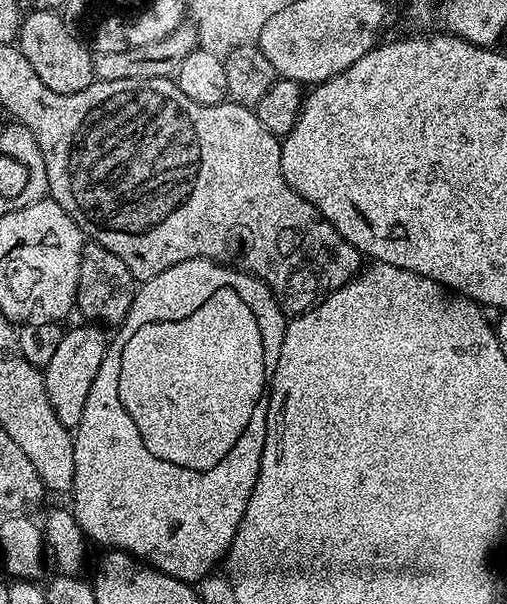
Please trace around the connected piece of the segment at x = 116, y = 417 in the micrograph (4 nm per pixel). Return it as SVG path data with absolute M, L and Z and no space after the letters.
M196 257L195 259L187 259L189 265L175 263L171 267L167 267L167 271L163 271L163 275L155 275L152 279L144 282L138 288L137 294L133 296L133 302L129 308L129 314L121 322L116 330L117 338L108 342L105 358L99 367L99 375L95 375L95 383L91 383L91 392L87 395L87 407L83 407L83 419L78 423L73 446L75 447L75 479L73 480L73 488L71 490L71 498L73 497L73 505L71 504L71 512L76 519L79 527L85 533L86 538L90 542L98 541L104 548L109 551L119 553L129 553L132 557L136 557L157 569L161 573L171 575L180 581L188 581L190 583L198 583L217 564L222 564L223 558L229 552L229 544L235 539L235 531L239 527L239 523L243 519L243 511L247 511L247 499L251 499L251 491L257 482L259 475L259 467L261 466L261 452L265 446L265 438L257 437L257 425L261 425L261 421L256 421L254 417L251 423L246 423L245 429L237 429L239 431L239 439L235 439L235 444L231 451L223 452L218 450L214 462L207 467L207 471L195 471L194 469L184 469L183 467L175 467L175 463L167 463L167 459L162 459L156 452L149 449L149 443L143 435L139 435L139 426L135 424L135 419L131 419L131 415L127 411L127 407L123 407L123 399L119 392L119 374L121 374L122 366L125 360L125 348L130 345L131 338L134 337L135 331L139 331L147 323L159 323L159 302L165 301L165 297L207 297L211 299L219 289L225 289L225 285L229 285L229 281L209 281L209 263L205 257Z

